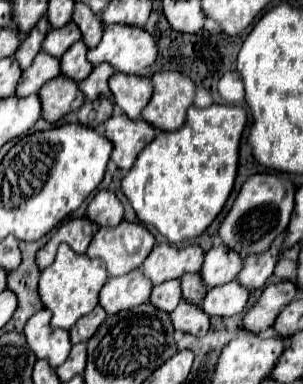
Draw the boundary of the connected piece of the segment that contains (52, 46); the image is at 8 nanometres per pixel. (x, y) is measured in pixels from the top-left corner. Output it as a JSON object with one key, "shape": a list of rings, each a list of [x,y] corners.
{"shape":[[[69,22],[67,26],[61,28],[51,28],[45,42],[43,42],[43,52],[61,58],[77,40],[81,38],[79,34],[79,26],[75,26],[75,22]]]}

